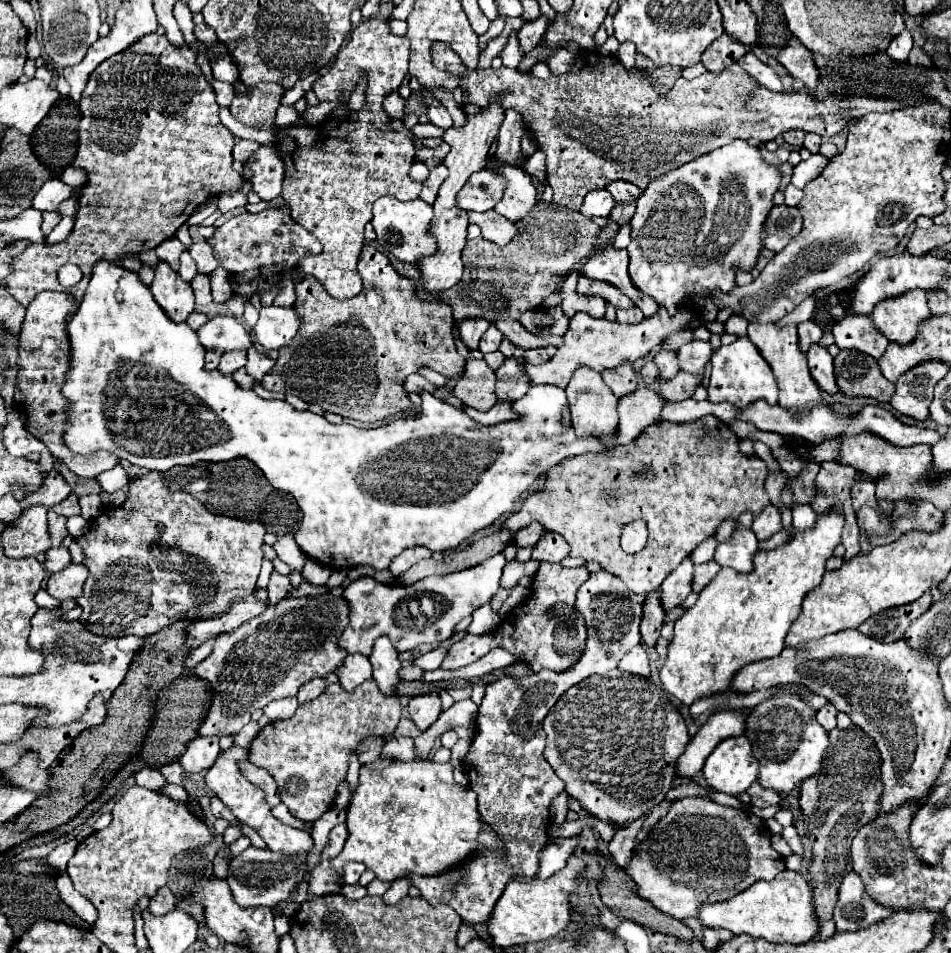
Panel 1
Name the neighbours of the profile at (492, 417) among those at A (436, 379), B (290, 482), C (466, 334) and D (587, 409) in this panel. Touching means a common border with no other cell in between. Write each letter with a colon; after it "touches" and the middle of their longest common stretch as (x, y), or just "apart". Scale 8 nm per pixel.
A: apart
B: touches (490, 424)
C: apart
D: apart

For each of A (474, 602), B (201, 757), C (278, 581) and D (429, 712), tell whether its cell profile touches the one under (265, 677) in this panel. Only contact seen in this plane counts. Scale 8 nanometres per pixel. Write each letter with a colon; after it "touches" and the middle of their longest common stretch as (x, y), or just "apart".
A: touches (346, 626)
B: touches (209, 735)
C: touches (277, 602)
D: apart

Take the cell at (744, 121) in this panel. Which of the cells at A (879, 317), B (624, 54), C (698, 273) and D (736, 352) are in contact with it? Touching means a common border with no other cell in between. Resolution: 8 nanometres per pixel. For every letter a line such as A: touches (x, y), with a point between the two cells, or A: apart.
A: apart
B: touches (623, 63)
C: touches (698, 156)
D: apart

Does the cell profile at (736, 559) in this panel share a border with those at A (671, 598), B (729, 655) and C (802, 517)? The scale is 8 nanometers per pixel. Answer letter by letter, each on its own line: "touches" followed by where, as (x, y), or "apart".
A: apart
B: touches (743, 572)
C: apart

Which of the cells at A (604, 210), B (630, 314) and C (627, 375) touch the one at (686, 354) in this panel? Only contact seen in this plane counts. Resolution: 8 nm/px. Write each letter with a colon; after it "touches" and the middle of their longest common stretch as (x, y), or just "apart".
A: apart
B: apart
C: apart

